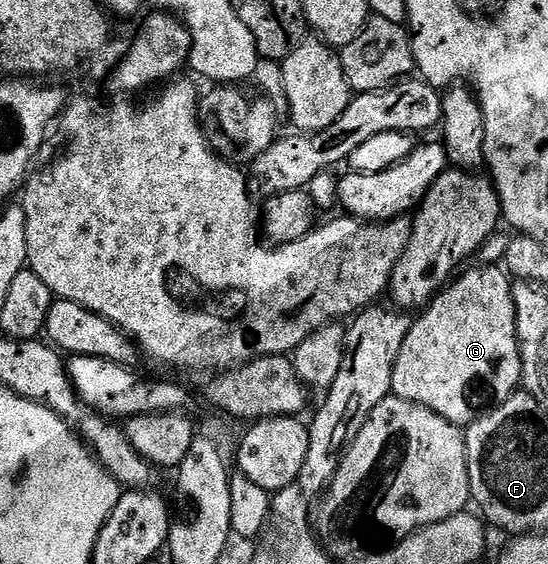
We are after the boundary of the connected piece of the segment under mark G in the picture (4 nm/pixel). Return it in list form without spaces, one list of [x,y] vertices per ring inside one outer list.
[[[475,267],[465,276],[457,275],[413,319],[412,328],[406,334],[406,342],[402,342],[402,350],[398,354],[392,375],[391,395],[426,406],[451,424],[461,426],[473,424],[481,414],[495,408],[497,404],[505,404],[512,393],[521,387],[524,378],[520,339],[516,333],[513,281],[503,267]]]

